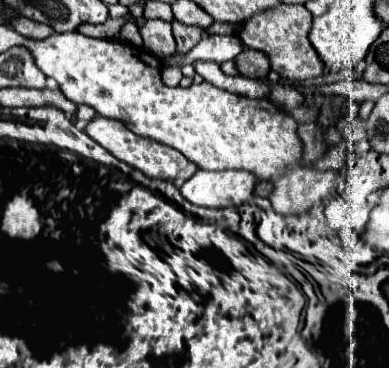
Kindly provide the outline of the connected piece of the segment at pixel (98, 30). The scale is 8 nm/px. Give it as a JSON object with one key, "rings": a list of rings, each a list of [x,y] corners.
{"rings":[[[107,19],[101,25],[79,25],[79,33],[87,35],[87,37],[99,37],[99,39],[111,39],[117,41],[119,39],[119,29],[121,29],[123,21],[121,19]]]}

